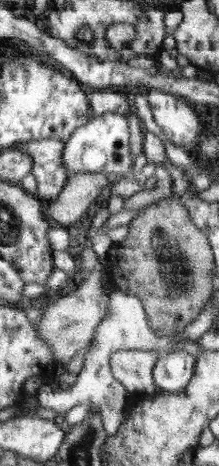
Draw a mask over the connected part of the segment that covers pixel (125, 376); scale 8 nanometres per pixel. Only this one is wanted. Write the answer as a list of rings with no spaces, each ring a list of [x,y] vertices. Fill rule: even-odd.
[[[122,350],[112,356],[113,376],[134,397],[150,398],[158,392],[153,373],[162,354],[150,350]]]

